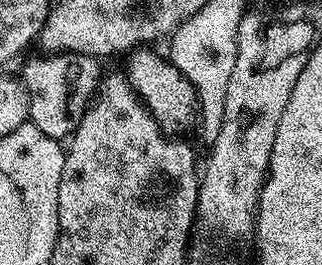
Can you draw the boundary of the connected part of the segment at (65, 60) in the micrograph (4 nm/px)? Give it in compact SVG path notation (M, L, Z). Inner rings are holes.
M39 53L24 63L22 80L29 95L30 122L51 139L67 140L82 121L102 78L101 60L95 55Z

